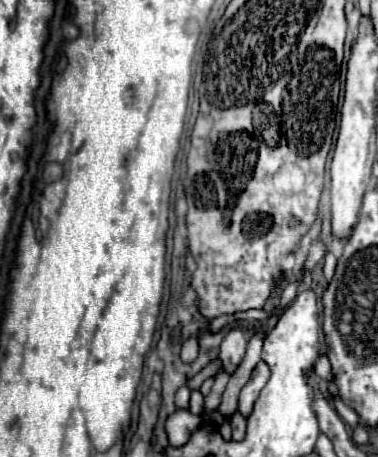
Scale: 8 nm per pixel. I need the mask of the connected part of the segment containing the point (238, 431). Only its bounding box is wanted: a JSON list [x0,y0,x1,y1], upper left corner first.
[229,413,245,441]

